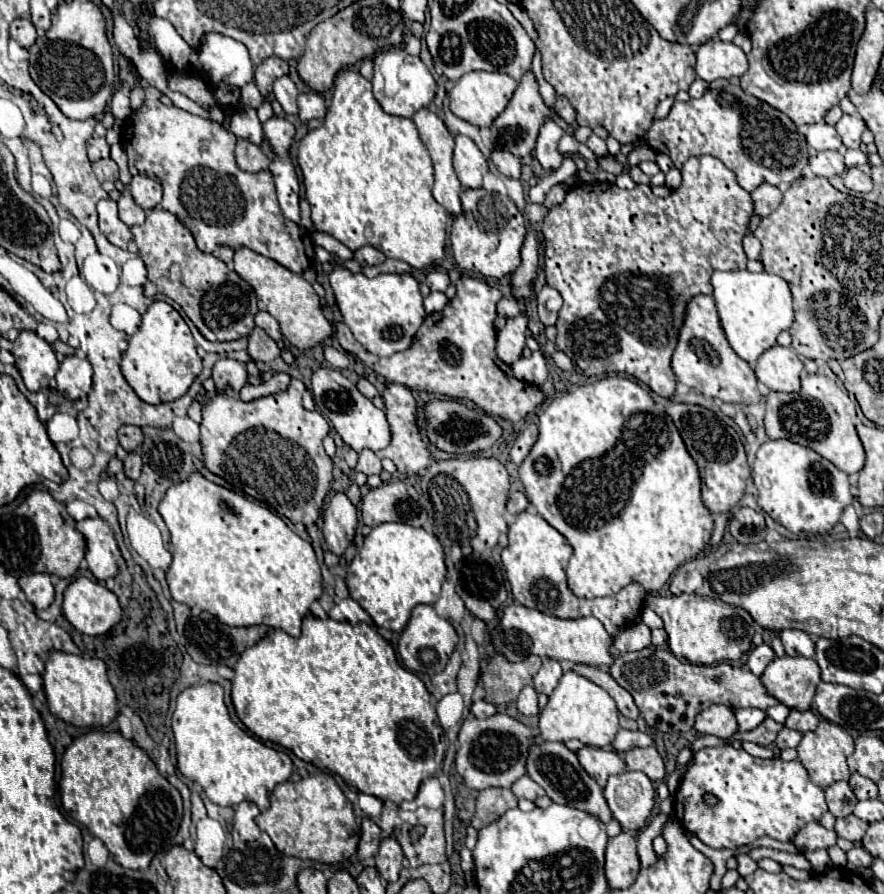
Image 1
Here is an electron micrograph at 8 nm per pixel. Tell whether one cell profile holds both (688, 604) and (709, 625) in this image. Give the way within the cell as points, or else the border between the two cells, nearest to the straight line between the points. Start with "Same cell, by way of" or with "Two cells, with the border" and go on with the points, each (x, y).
Same cell, by way of (695, 619)

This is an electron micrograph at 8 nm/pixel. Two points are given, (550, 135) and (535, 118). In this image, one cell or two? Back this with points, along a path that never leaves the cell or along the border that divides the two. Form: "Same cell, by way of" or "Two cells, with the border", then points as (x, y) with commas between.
Two cells, with the border (533, 155), (540, 129), (544, 126), (544, 123), (547, 123), (548, 121), (552, 120), (555, 123), (557, 123), (557, 125), (563, 126), (565, 128)

